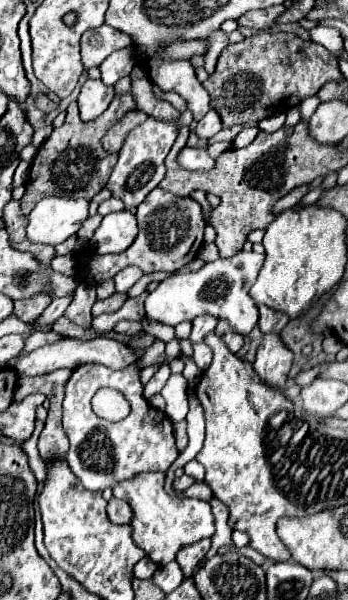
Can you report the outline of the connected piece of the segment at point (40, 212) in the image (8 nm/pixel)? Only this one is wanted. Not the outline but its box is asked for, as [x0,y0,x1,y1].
[28,197,86,245]

